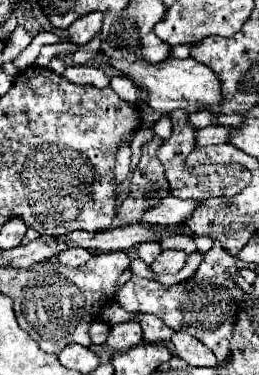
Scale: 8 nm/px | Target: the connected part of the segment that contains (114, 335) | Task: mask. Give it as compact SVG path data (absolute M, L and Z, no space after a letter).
M120 322L116 324L116 328L110 328L106 338L106 346L112 348L114 352L130 350L140 342L142 342L142 328L138 322Z

